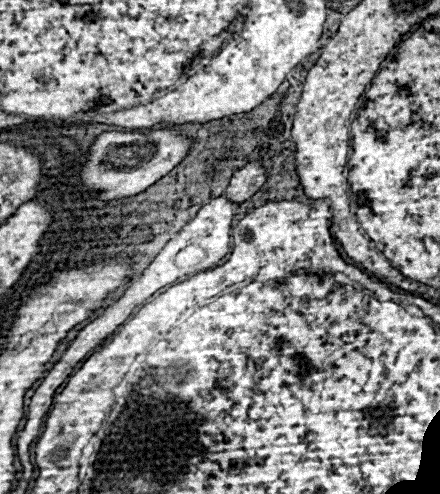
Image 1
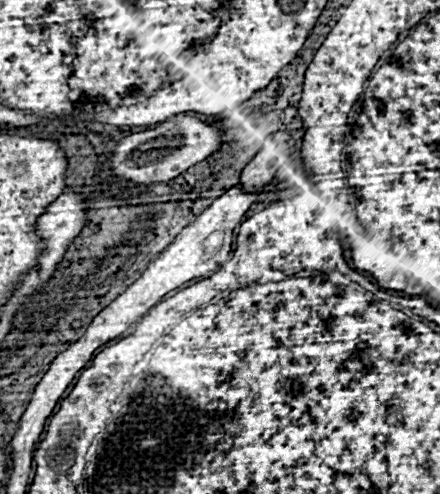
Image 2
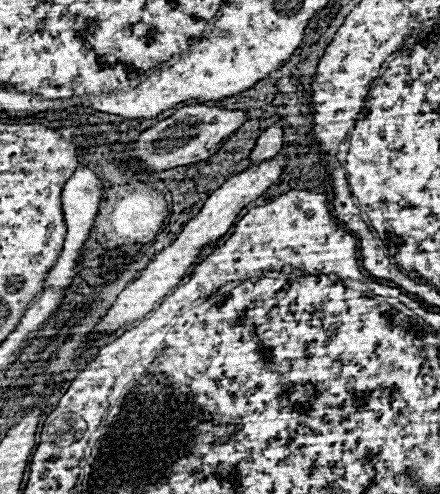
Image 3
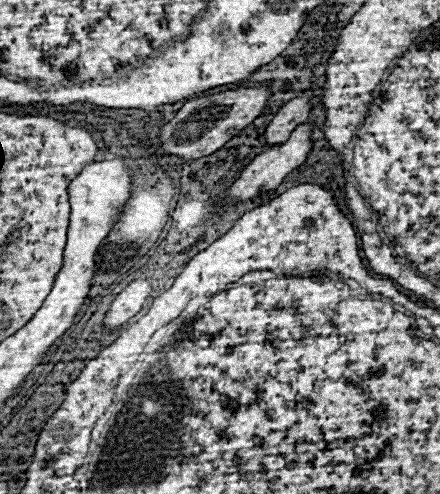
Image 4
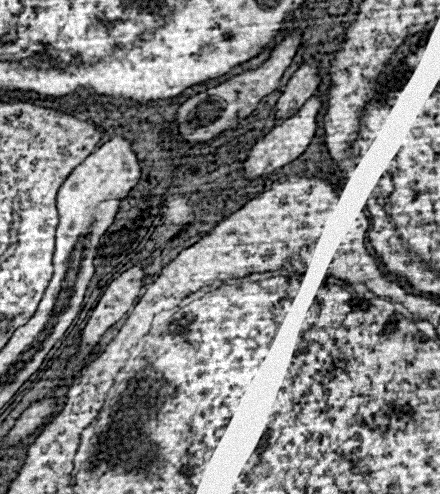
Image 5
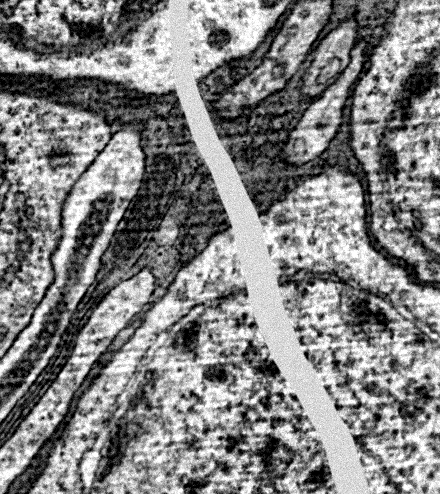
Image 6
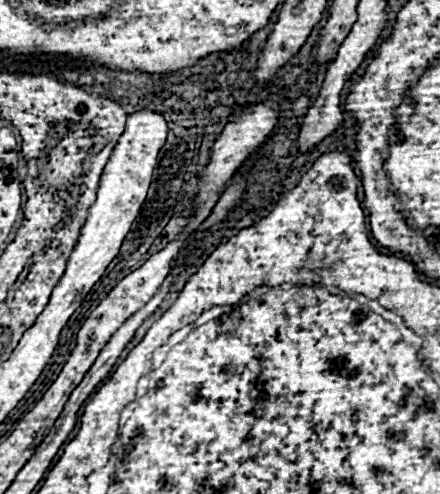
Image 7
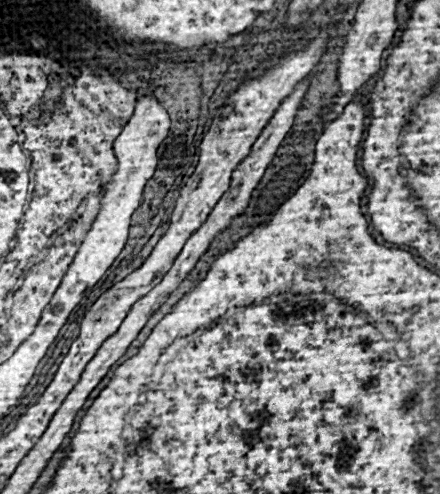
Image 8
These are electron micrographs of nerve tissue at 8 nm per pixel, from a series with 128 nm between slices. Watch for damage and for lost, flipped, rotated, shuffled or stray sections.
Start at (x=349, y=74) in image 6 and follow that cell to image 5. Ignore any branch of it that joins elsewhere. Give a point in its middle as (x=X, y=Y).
(x=283, y=144)

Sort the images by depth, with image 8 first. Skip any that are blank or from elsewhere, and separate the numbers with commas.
8, 7, 6, 5, 4, 3, 2, 1

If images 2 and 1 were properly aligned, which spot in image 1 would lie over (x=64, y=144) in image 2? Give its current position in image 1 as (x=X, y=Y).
(x=61, y=141)

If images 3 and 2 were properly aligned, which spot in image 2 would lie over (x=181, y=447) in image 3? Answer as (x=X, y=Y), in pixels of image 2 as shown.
(x=184, y=450)

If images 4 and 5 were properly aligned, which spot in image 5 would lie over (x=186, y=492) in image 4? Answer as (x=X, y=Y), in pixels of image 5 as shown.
(x=175, y=487)

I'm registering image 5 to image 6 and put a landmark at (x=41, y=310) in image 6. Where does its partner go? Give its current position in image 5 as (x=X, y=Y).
(x=45, y=306)

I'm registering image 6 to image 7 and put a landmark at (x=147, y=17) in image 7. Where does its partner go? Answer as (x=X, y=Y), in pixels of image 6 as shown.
(x=140, y=19)

